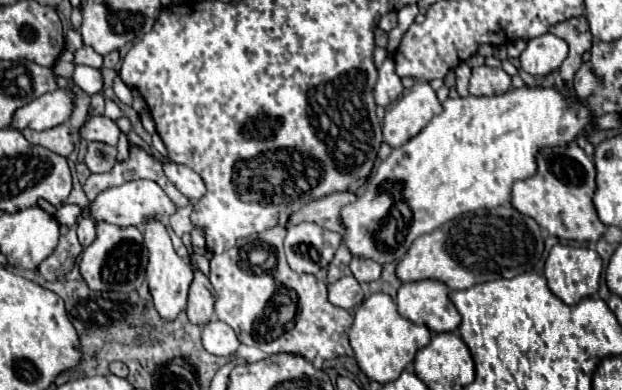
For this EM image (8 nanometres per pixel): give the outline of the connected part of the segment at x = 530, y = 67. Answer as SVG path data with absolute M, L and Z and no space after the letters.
M545 33L541 37L535 37L533 41L527 41L527 47L521 53L519 61L523 71L531 75L547 77L559 71L565 57L567 57L565 41L561 41L559 37L553 37L551 33Z

